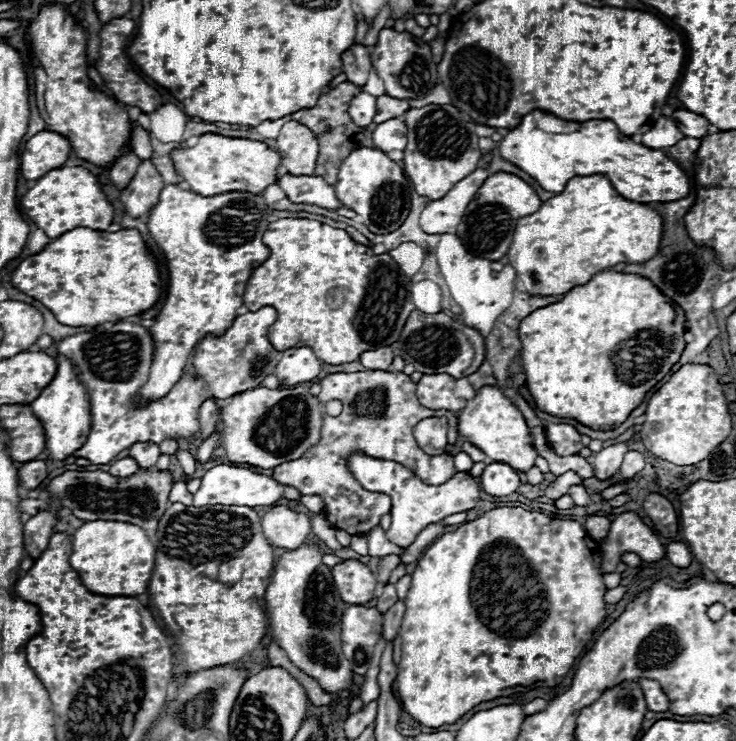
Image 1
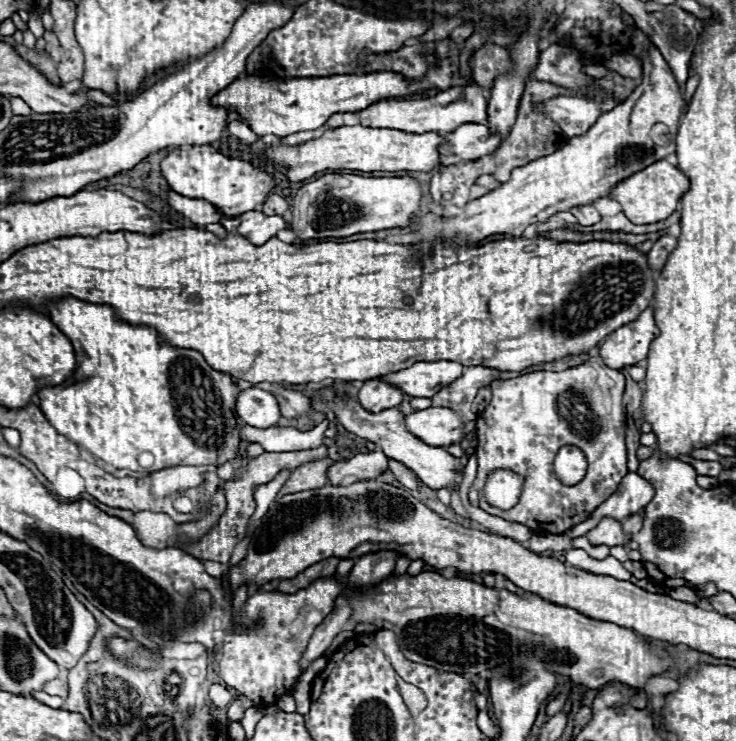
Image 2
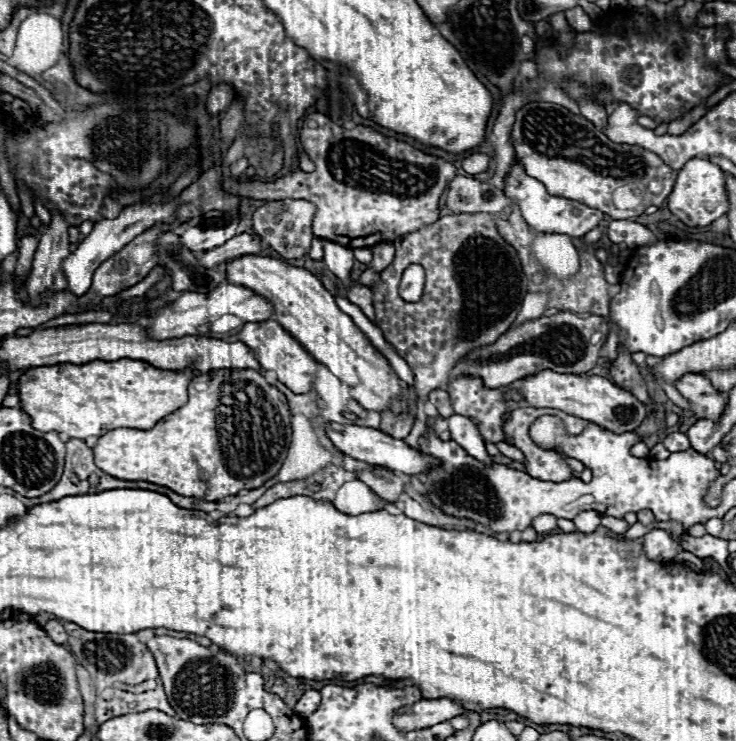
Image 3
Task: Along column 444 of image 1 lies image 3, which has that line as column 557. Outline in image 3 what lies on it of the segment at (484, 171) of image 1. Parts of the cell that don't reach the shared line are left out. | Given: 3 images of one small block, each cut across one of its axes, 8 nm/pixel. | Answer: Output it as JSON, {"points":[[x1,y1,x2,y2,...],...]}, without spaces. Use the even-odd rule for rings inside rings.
{"points":[[514,164,510,174,506,176,506,186,504,186,504,194,516,202,522,210,524,220,534,226,536,230,542,232,554,232,554,234,586,234,590,230,594,230,596,226,600,226,600,222,604,220,604,214,600,210,588,208,582,202,570,200,570,198,562,198,562,196,552,196,546,192,546,188,542,186,542,182,538,182,536,178,530,178,520,164],[574,218,574,222,572,222]]}

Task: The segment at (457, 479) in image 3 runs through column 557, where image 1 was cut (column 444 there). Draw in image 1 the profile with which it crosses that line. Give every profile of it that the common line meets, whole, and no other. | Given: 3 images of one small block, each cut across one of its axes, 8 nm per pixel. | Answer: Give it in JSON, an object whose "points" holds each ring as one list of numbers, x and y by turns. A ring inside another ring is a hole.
{"points":[[424,418,414,428,416,442,422,446,422,450,426,454,442,454,444,452,446,444,448,444,446,432,448,432,446,418],[354,454,350,458,350,470,366,490,384,492,392,498,392,524,386,530,386,538,402,548,408,548,416,540,420,530,424,530,428,524,440,522,450,514,470,510,480,500,480,484,468,472,458,472,448,482,440,486,430,486,424,484,408,468,398,466,398,462,368,458,364,454]]}

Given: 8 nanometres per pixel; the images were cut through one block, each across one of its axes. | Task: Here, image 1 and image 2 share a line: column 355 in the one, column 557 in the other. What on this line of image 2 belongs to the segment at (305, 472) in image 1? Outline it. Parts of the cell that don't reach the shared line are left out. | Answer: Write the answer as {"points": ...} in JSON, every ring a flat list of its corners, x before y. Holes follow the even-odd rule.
{"points":[[584,362,576,368,568,368,564,372,530,372,522,374,512,380,498,380,492,382,492,402,484,412,478,414,478,476,472,484,474,490,480,494,480,508,486,510,492,516,500,516,510,522,524,524,532,528,534,532,544,534,564,534,572,526,584,522,590,518,590,514,608,498,612,496,622,478,628,474,626,468,626,454,616,454,612,450,606,450,606,432,600,432,602,426,606,426,606,408,602,406,602,392,596,388,598,382,598,368,590,366,592,362],[562,446,576,446,586,454,588,460,588,472,582,482,574,486,564,486,556,474,554,474,554,456],[496,470,512,470,524,478,522,492,518,498,518,504,510,510,498,510,490,506,484,500,484,484,486,476,490,476]]}

